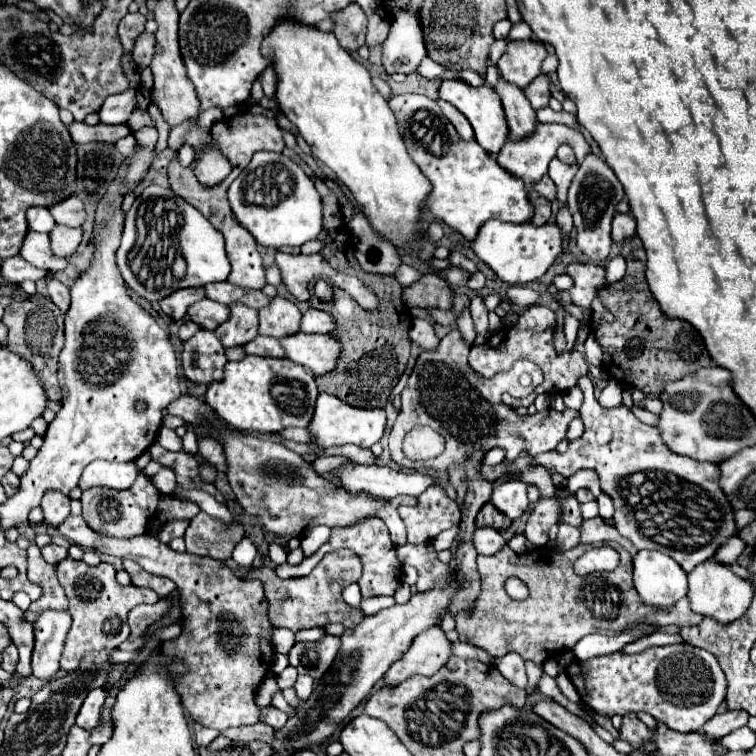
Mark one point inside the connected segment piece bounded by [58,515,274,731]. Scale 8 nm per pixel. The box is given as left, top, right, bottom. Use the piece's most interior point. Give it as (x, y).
(226, 639)

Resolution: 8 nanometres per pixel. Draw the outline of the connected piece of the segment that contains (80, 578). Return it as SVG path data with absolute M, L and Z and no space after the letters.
M66 557L56 565L56 573L70 601L70 615L72 615L72 627L68 631L66 647L60 659L60 667L64 671L76 671L86 653L94 651L110 653L112 649L116 649L130 635L130 627L126 621L128 611L140 603L156 603L160 599L152 589L120 587L120 583L116 581L114 565L106 561L98 563L96 567L90 567L84 561Z

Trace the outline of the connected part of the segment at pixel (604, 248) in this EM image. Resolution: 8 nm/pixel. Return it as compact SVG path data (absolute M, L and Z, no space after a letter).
M590 153L584 159L584 163L578 167L578 173L568 189L568 209L574 217L576 245L594 263L602 263L610 255L610 245L612 245L610 225L612 225L612 217L616 213L616 205L622 199L624 199L624 187L618 181L618 177L604 163L604 159Z

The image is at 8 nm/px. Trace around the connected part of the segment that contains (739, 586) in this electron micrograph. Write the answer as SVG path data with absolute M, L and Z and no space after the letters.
M708 559L696 565L694 571L688 575L688 597L692 611L704 617L712 617L718 623L732 623L732 619L738 619L750 607L752 595L754 595L752 583L748 579L738 577L730 565L718 563L716 559Z

